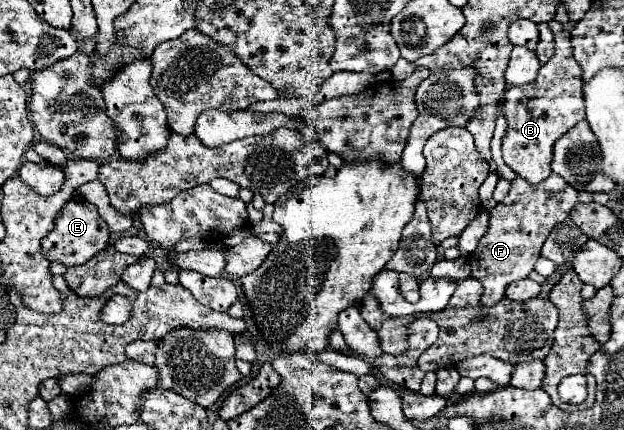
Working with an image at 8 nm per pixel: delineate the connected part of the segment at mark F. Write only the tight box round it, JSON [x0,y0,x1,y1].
[470,173,592,307]

